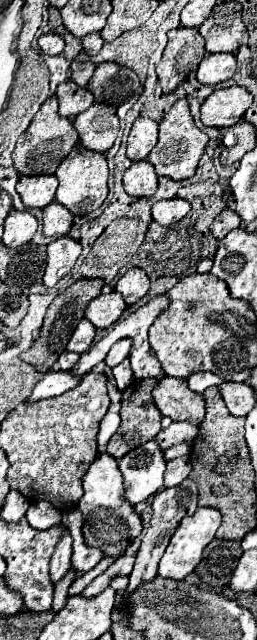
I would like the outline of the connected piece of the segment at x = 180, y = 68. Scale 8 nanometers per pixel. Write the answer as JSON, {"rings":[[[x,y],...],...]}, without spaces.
{"rings":[[[177,27],[167,35],[169,43],[163,51],[161,63],[157,65],[159,85],[163,93],[175,91],[191,71],[197,71],[197,65],[205,57],[205,41],[197,29]]]}

